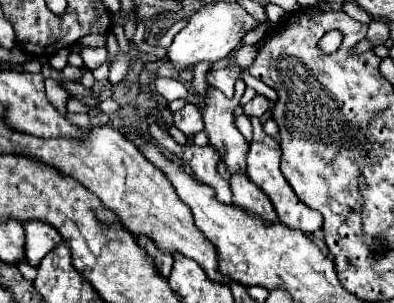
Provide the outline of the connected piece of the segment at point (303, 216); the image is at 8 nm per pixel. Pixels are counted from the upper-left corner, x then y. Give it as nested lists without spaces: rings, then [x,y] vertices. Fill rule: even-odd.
[[[253,117],[253,141],[249,145],[249,153],[247,153],[247,177],[259,187],[263,189],[263,193],[271,199],[279,221],[285,223],[291,229],[299,229],[303,233],[315,233],[317,229],[321,229],[323,225],[323,215],[319,211],[309,209],[305,203],[299,201],[299,197],[295,195],[295,191],[291,189],[291,185],[285,181],[281,169],[279,169],[279,161],[281,161],[281,147],[275,139],[271,139],[261,125],[259,117]]]

